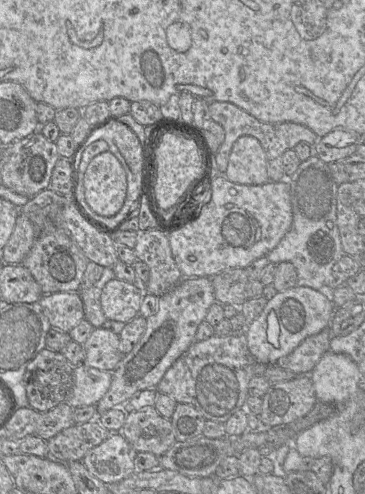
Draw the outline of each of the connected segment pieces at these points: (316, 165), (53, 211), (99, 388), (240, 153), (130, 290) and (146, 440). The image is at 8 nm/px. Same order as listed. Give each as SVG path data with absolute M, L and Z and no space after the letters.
M317 156L301 162L296 172L286 177L290 185L293 222L290 230L279 244L268 253L270 263L291 262L294 264L298 279L297 286L326 290L326 279L333 266L343 257L339 230L337 228L337 190L328 164Z
M48 188L30 197L28 203L20 207L20 213L27 216L35 228L34 243L21 264L40 285L44 295L78 292L89 262L79 246L60 228L60 210L67 201L67 195L61 195Z
M85 364L75 366L73 385L66 403L73 408L96 405L109 390L111 381L112 371Z
M247 135L235 141L224 176L243 185L262 185L270 181L266 153L258 139Z
M114 278L102 289L102 311L108 320L126 324L139 315L144 294L144 290L138 284Z
M154 406L127 413L120 433L137 452L150 452L161 457L176 442L170 419L159 414Z

